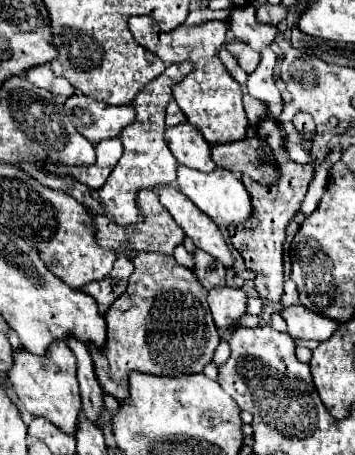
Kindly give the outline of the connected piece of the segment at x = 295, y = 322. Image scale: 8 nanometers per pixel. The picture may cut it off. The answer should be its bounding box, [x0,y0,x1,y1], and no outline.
[281,306,339,342]

